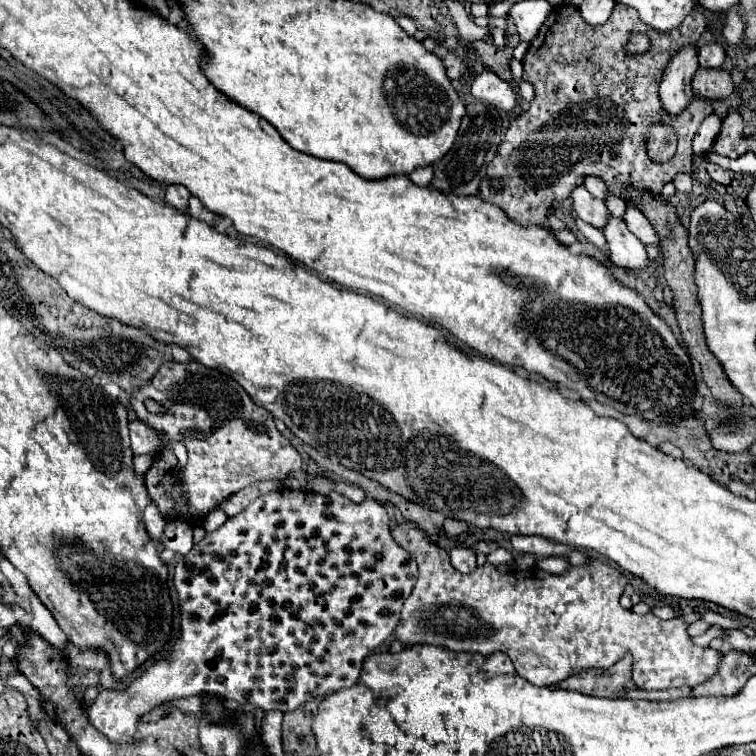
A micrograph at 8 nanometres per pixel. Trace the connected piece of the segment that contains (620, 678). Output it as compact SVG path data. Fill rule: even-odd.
M626 653L610 669L582 669L580 673L560 681L556 687L580 691L582 695L594 695L594 697L616 697L618 691L618 697L622 697L624 687L634 687L628 665L632 665L630 653Z

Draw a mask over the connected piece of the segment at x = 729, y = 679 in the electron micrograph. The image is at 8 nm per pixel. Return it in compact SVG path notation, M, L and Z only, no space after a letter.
M728 651L722 659L722 669L718 669L718 675L714 679L698 685L694 689L694 695L734 695L740 689L740 683L744 683L752 671L754 657L740 653L740 651Z

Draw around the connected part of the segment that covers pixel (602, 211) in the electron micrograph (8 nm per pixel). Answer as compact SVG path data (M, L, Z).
M576 185L576 189L572 189L572 193L570 193L570 199L572 199L572 209L576 211L576 215L582 221L586 221L598 229L604 227L606 215L608 215L604 201L594 199L592 193L584 185Z

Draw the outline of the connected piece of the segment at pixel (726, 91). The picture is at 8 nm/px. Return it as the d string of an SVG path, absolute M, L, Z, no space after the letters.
M698 67L698 71L692 77L692 89L694 89L694 93L698 93L710 101L716 101L716 99L726 99L734 91L734 83L732 83L728 71L724 71L724 69Z

